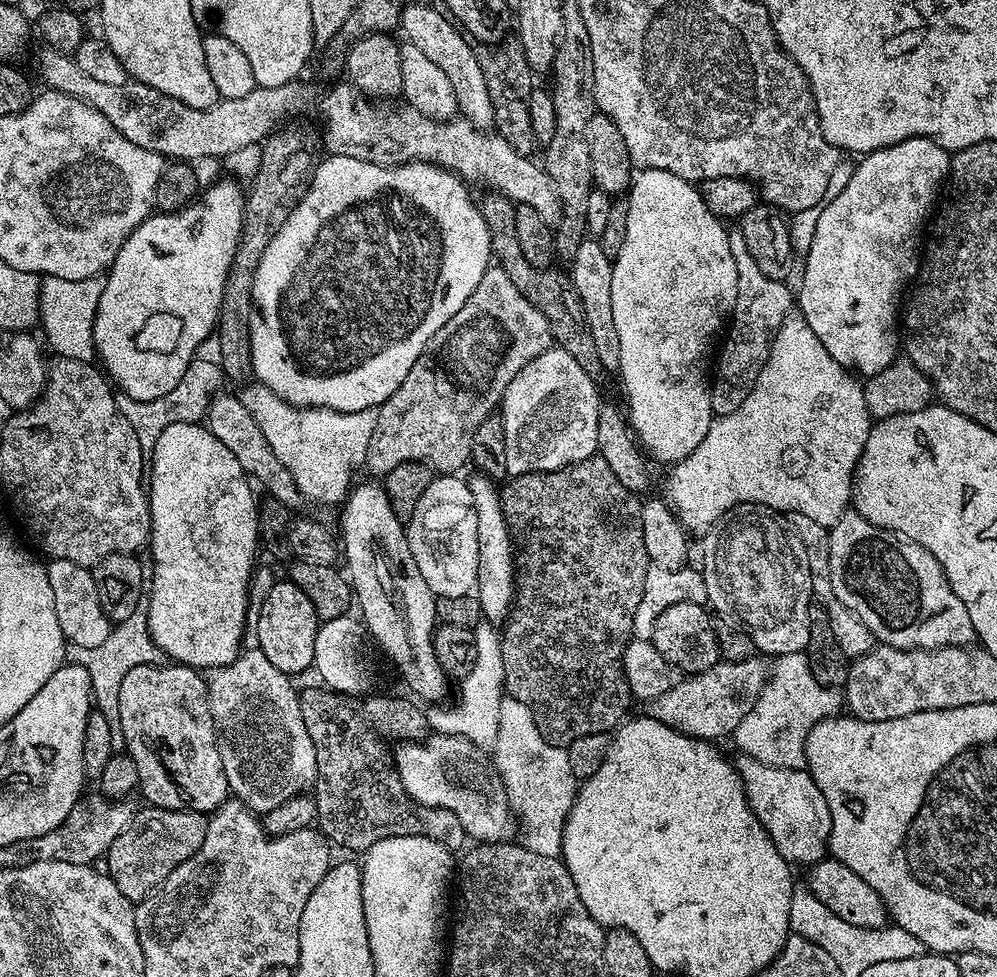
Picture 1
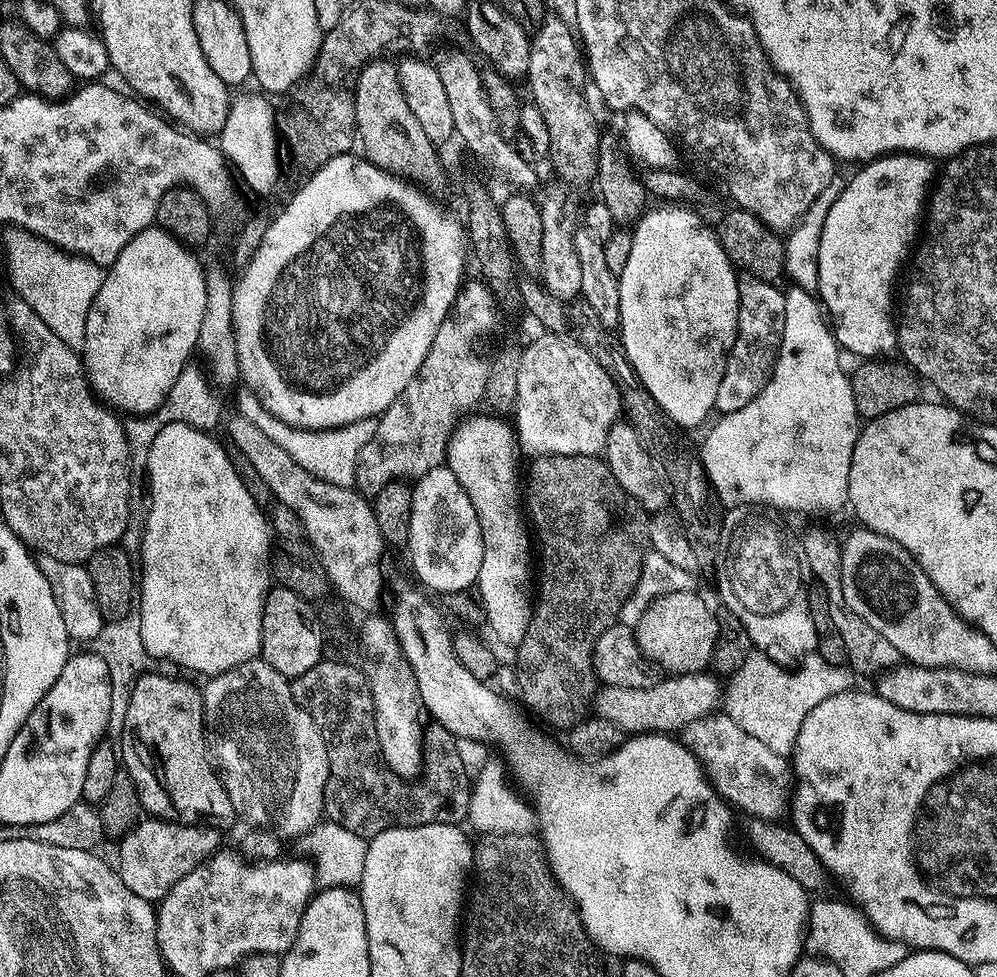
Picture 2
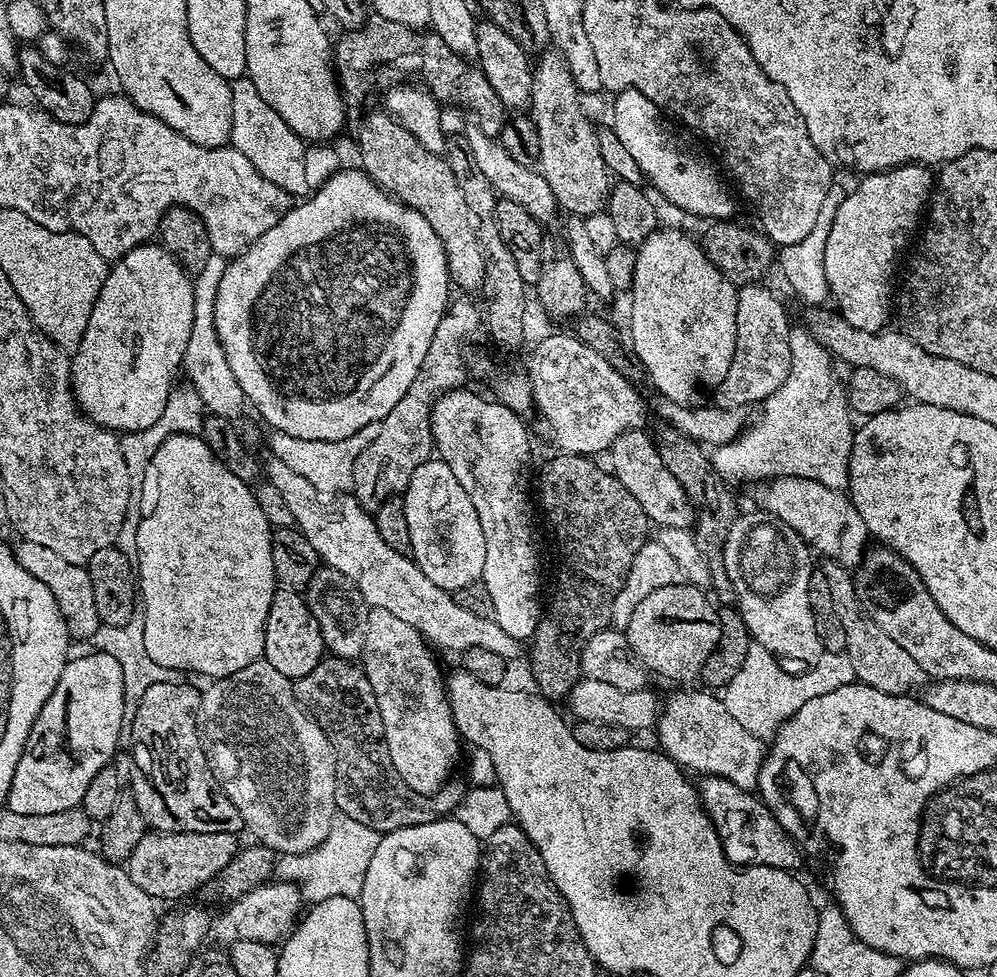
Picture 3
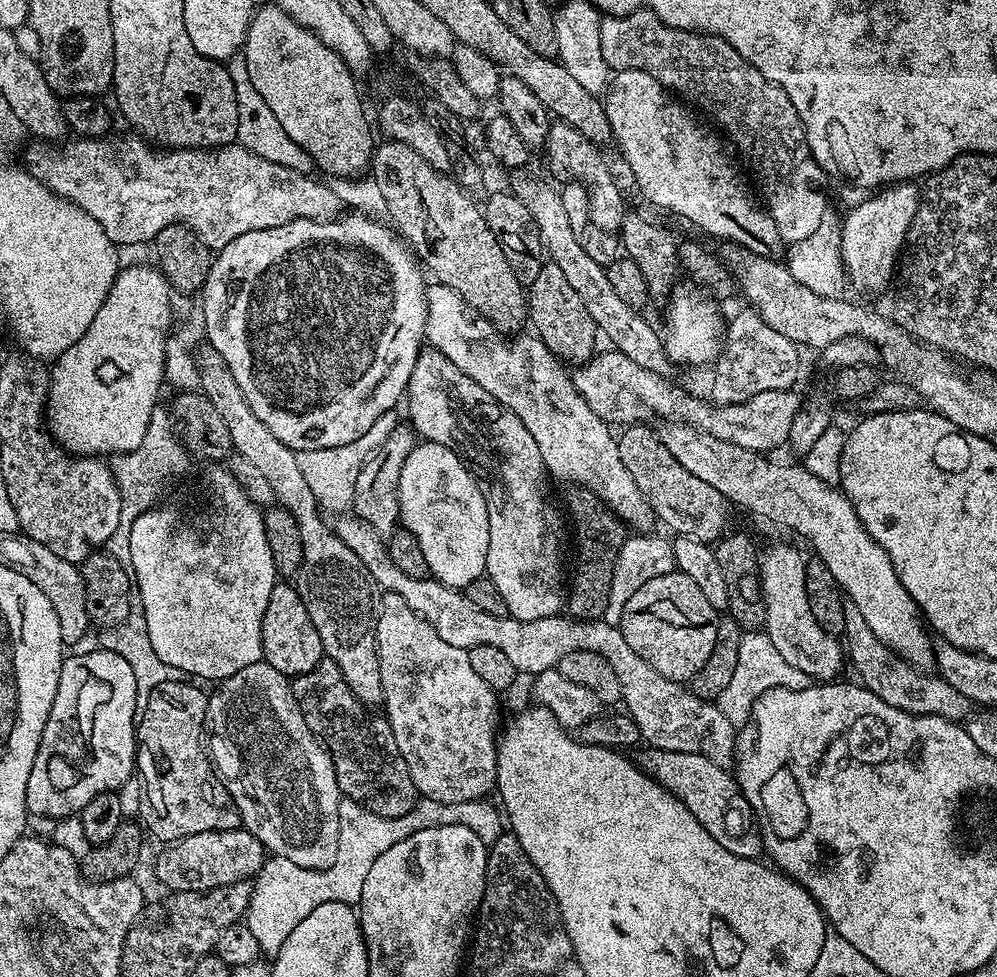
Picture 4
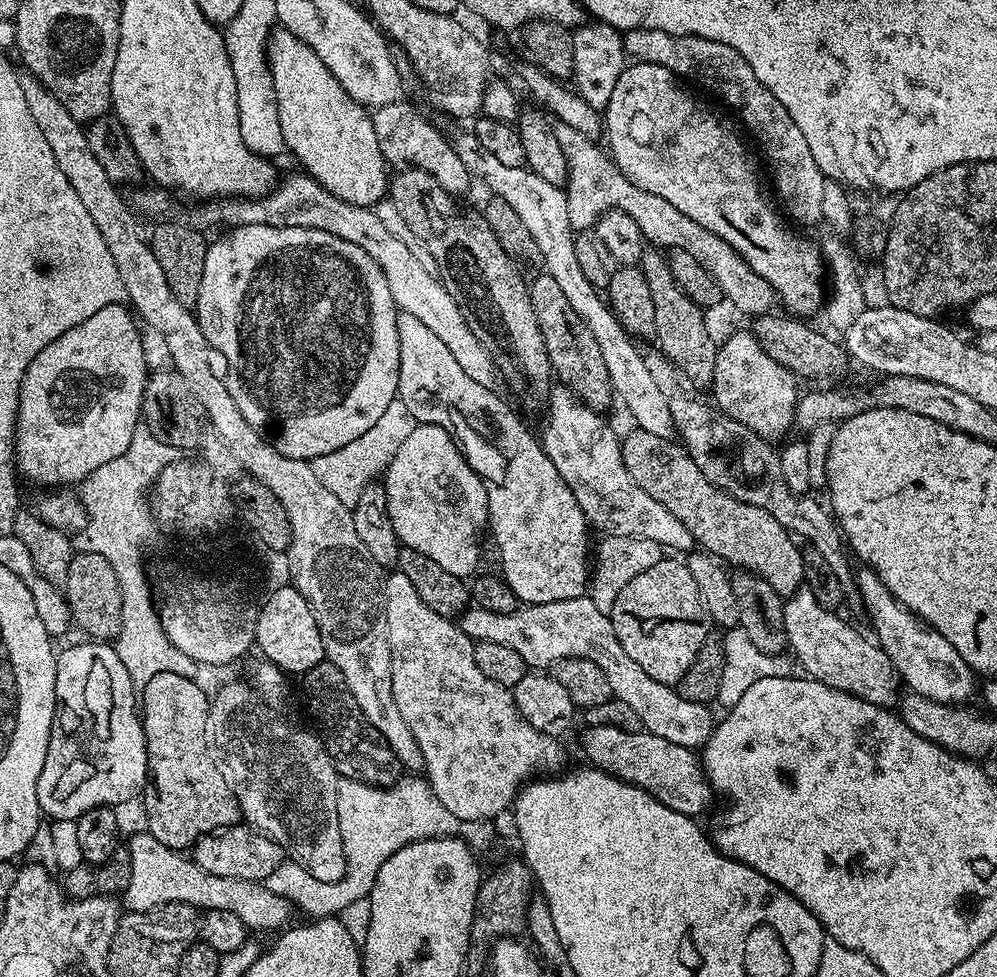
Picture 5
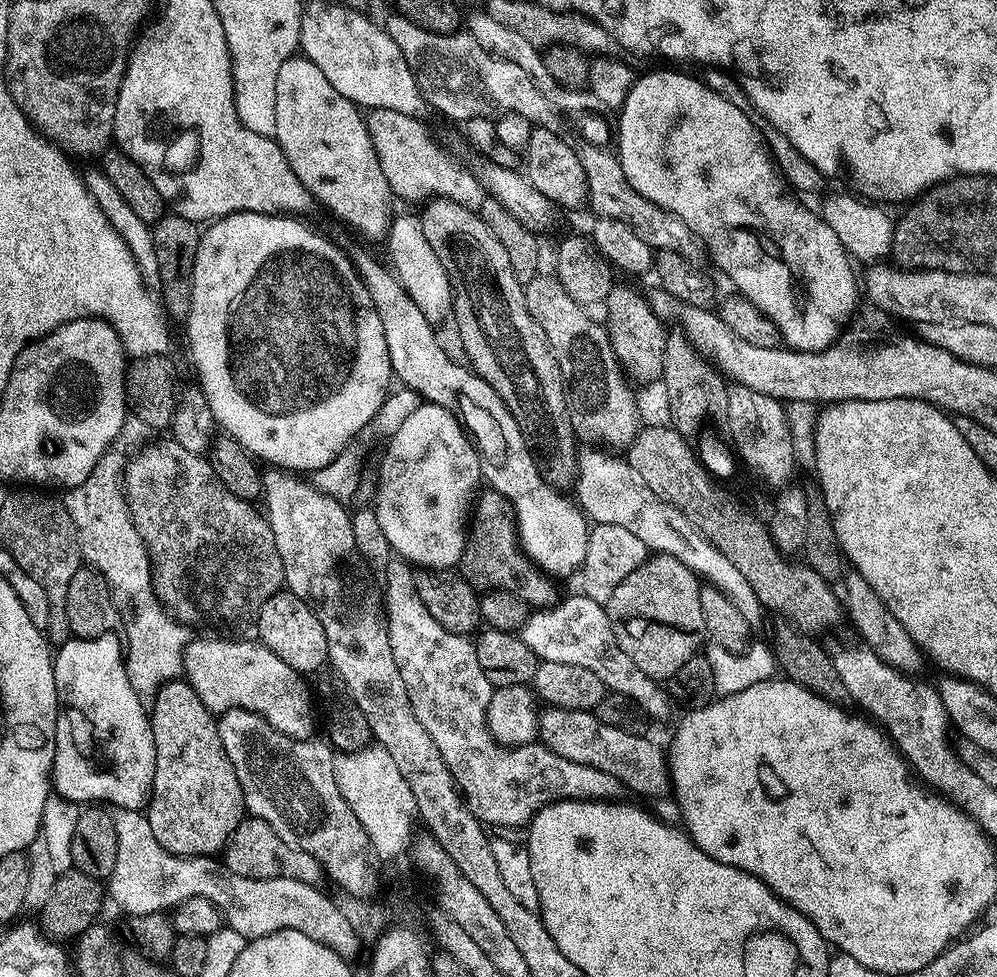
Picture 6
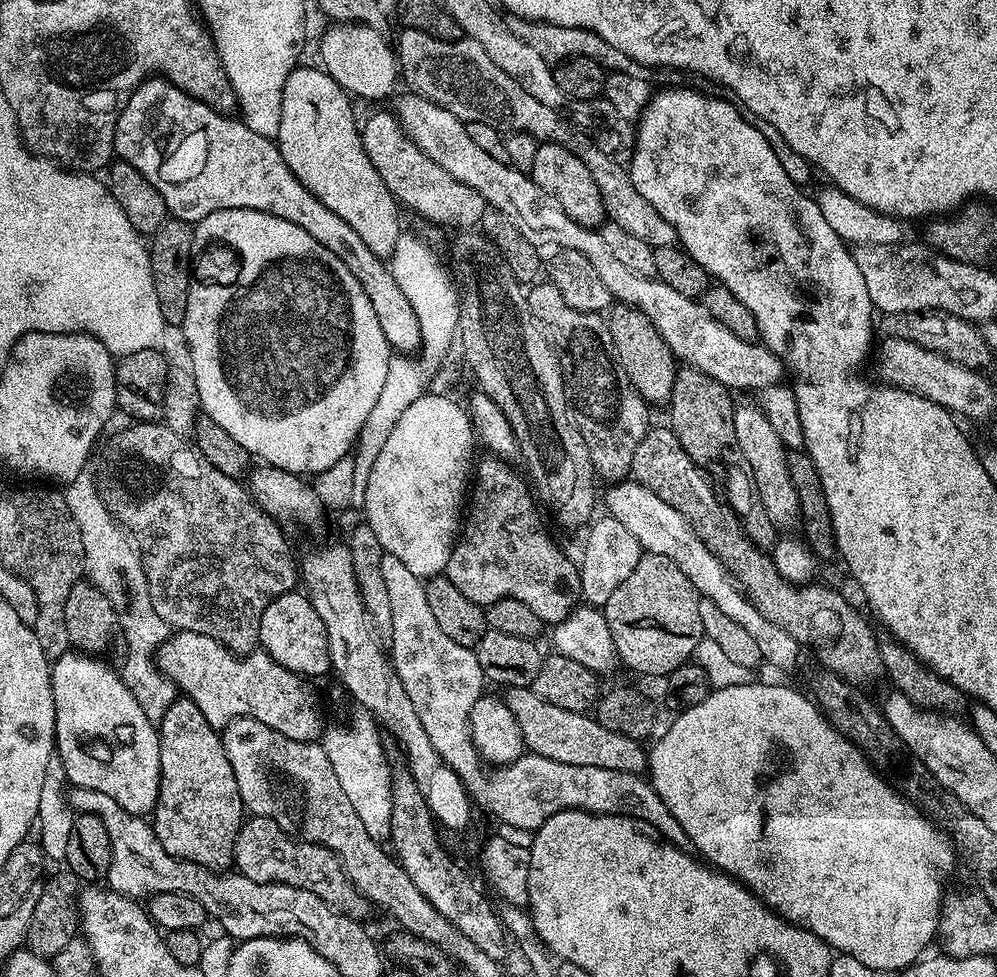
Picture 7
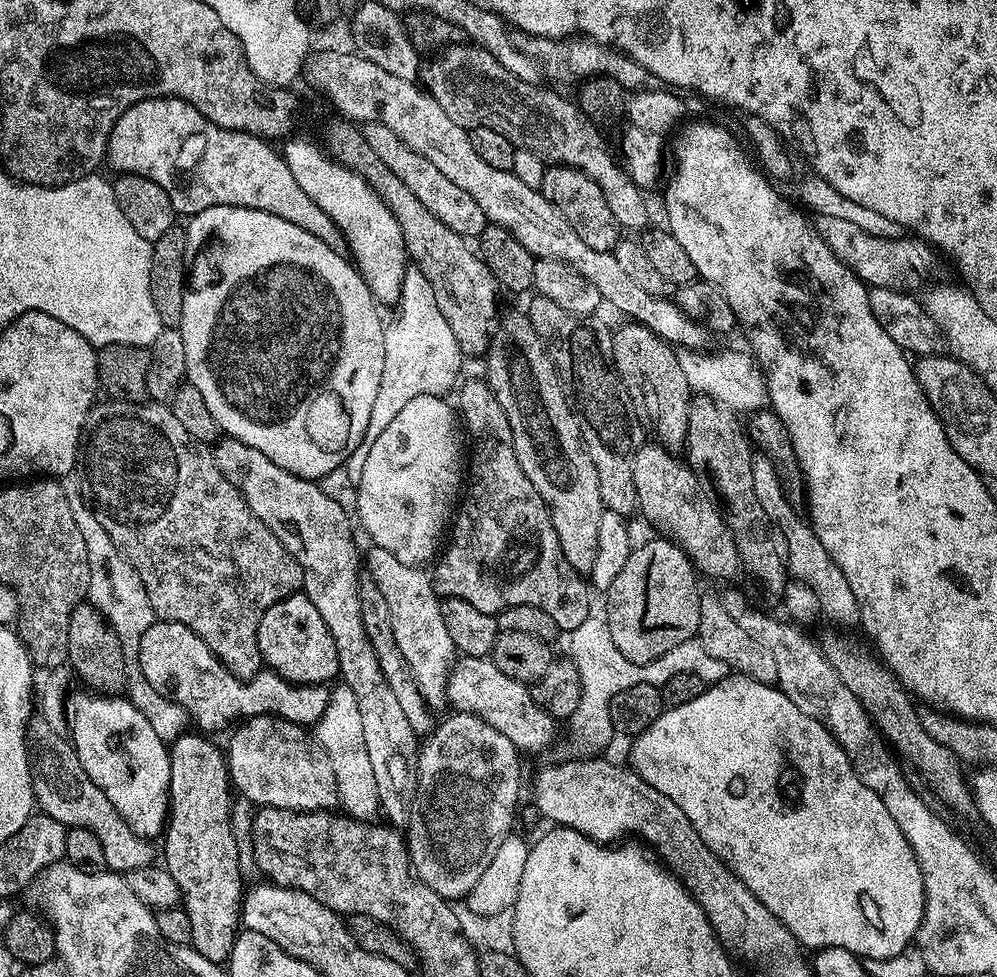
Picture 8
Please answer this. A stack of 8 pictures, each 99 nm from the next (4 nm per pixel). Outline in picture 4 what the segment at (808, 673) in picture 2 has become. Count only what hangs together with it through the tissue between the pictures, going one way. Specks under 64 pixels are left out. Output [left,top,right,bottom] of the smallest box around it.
[718,630,810,726]

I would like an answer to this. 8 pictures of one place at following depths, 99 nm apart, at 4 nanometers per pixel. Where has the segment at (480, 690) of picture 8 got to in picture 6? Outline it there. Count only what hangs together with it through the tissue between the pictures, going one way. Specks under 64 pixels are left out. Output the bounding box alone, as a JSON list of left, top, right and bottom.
[539,707,673,800]

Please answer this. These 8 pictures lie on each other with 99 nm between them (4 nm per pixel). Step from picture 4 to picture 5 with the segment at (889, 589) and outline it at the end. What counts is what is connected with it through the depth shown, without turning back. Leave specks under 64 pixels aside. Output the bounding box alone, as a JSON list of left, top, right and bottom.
[450,128,978,705]

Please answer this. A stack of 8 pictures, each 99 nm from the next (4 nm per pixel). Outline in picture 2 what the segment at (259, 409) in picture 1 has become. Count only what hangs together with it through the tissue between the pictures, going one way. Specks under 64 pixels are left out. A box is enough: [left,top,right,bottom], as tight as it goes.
[235,385,377,488]

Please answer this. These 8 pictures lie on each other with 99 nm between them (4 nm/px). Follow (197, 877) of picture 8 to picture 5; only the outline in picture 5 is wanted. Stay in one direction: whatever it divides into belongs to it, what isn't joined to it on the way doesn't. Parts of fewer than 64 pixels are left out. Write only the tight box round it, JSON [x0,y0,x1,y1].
[142,672,242,850]

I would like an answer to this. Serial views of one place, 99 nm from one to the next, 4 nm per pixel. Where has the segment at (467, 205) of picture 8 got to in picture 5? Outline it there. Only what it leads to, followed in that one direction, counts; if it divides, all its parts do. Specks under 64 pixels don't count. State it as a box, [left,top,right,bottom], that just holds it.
[371,99,470,197]

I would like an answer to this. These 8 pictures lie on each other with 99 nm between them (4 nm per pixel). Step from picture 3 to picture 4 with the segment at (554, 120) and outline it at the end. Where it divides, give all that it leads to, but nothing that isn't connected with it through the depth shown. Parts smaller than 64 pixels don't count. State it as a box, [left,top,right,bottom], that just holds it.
[547,122,626,233]

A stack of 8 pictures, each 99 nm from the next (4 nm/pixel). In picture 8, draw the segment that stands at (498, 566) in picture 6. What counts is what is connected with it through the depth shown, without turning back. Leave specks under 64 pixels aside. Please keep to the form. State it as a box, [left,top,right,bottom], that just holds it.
[431,379,593,634]

